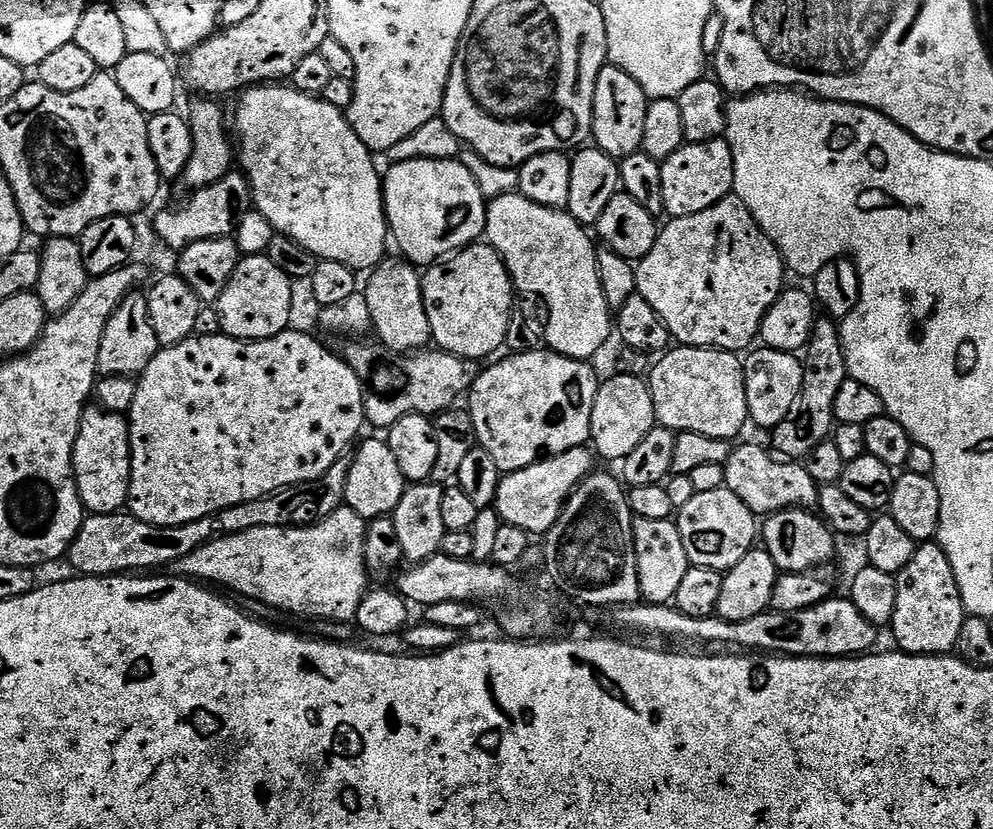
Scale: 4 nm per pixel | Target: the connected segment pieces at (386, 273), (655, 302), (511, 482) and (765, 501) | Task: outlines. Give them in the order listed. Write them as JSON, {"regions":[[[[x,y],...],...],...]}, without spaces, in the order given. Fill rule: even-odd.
{"regions":[[[[386,258],[369,273],[364,295],[370,311],[372,330],[376,332],[379,343],[386,345],[392,352],[410,354],[425,349],[431,343],[432,331],[422,298],[421,273],[409,261],[394,258]]],[[[734,194],[726,197],[722,202],[710,206],[710,210],[702,210],[702,214],[677,216],[667,222],[669,224],[665,223],[660,229],[660,237],[654,242],[654,250],[650,250],[650,254],[646,254],[646,258],[642,258],[635,265],[637,293],[642,298],[646,298],[646,302],[650,302],[650,306],[654,306],[654,310],[658,310],[658,314],[666,322],[673,341],[677,345],[685,348],[718,348],[721,352],[737,354],[751,349],[754,341],[759,337],[762,318],[770,310],[770,306],[774,306],[774,302],[786,287],[786,281],[784,281],[786,265],[779,250],[773,246],[772,239],[760,229],[758,222],[750,214],[750,210],[746,210],[744,203]]],[[[591,447],[571,448],[557,456],[545,456],[537,464],[517,472],[501,475],[494,505],[501,521],[518,526],[533,537],[543,537],[558,522],[568,497],[593,472],[592,460],[594,452]]],[[[739,444],[733,447],[730,458],[723,464],[724,487],[738,494],[738,498],[742,498],[742,502],[746,502],[746,506],[755,512],[757,517],[767,518],[772,513],[784,512],[787,508],[816,508],[820,490],[814,478],[806,474],[803,463],[789,462],[784,458],[771,460],[767,447],[764,449],[756,444]]]]}

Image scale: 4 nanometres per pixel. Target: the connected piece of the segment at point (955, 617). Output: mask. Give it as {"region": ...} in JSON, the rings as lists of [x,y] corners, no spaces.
{"region":[[[924,542],[919,545],[914,554],[914,558],[910,558],[910,562],[906,562],[906,566],[900,572],[896,573],[896,585],[898,586],[898,602],[894,606],[894,618],[890,625],[892,636],[896,639],[895,647],[899,651],[907,652],[909,656],[942,656],[951,653],[956,648],[958,642],[958,634],[962,634],[962,622],[966,619],[966,613],[962,606],[962,594],[958,594],[958,586],[954,582],[954,570],[950,566],[950,558],[946,558],[946,554],[935,542]]]}

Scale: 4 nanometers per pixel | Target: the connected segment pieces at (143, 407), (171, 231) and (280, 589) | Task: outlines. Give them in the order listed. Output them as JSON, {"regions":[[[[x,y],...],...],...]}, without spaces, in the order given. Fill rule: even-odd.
{"regions":[[[[289,330],[280,332],[274,338],[269,340],[235,340],[232,336],[225,336],[219,334],[216,336],[200,337],[191,335],[187,340],[183,340],[181,344],[170,344],[161,347],[160,351],[156,353],[156,357],[150,362],[150,366],[146,366],[146,370],[141,372],[136,380],[136,393],[134,394],[134,402],[132,409],[126,413],[128,422],[128,437],[130,438],[130,446],[132,447],[132,473],[128,481],[130,482],[130,490],[128,491],[128,503],[126,505],[127,511],[131,515],[136,516],[142,522],[153,524],[154,526],[182,526],[186,522],[194,522],[198,518],[206,518],[212,516],[216,512],[226,510],[230,506],[238,506],[238,502],[254,502],[254,498],[262,498],[271,492],[277,492],[279,488],[289,488],[295,484],[302,482],[310,482],[311,480],[319,480],[322,474],[326,474],[326,470],[330,470],[330,466],[334,466],[334,462],[338,462],[344,455],[344,451],[348,447],[353,447],[352,439],[360,432],[360,427],[365,427],[366,424],[366,393],[364,391],[364,383],[358,378],[358,374],[344,361],[339,355],[336,356],[328,348],[323,348],[318,341],[312,336],[307,336],[304,332],[295,332]]],[[[240,170],[226,173],[218,182],[197,188],[191,195],[177,212],[168,208],[156,216],[156,236],[168,248],[181,250],[203,239],[235,237],[240,219],[254,208],[252,188],[248,185],[247,176]]],[[[341,506],[337,512],[330,514],[330,518],[303,528],[262,526],[240,534],[217,536],[182,561],[182,572],[188,578],[201,576],[196,578],[212,586],[221,584],[224,588],[233,588],[249,596],[249,601],[266,604],[272,610],[281,608],[284,612],[316,616],[320,620],[352,622],[356,619],[356,611],[365,592],[370,588],[368,567],[364,565],[364,539],[367,533],[365,520],[358,513]]]]}

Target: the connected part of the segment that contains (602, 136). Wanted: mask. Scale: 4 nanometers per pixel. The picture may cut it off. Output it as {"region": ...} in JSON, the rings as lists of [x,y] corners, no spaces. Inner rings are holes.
{"region":[[[606,66],[598,74],[598,82],[594,90],[594,118],[592,119],[592,135],[595,147],[610,154],[617,162],[624,157],[641,151],[642,129],[646,127],[646,110],[650,101],[648,95],[626,74],[626,70],[618,70]]]}

